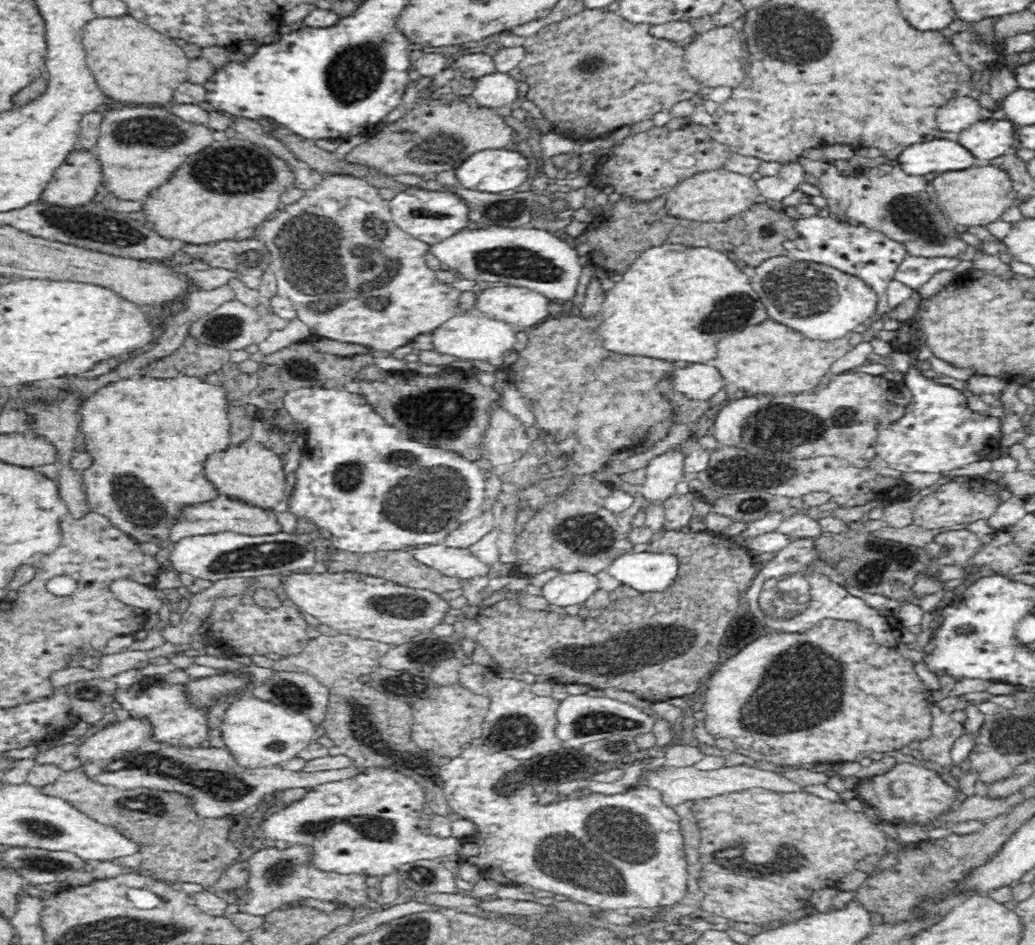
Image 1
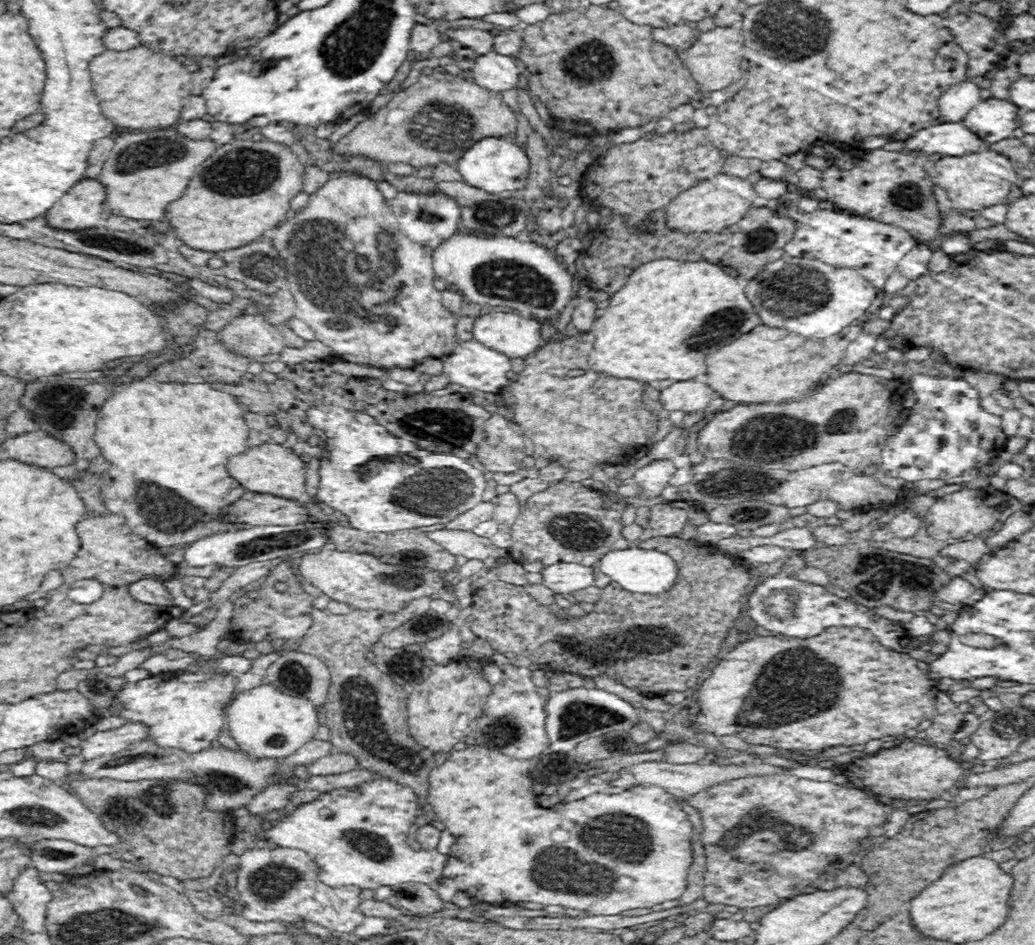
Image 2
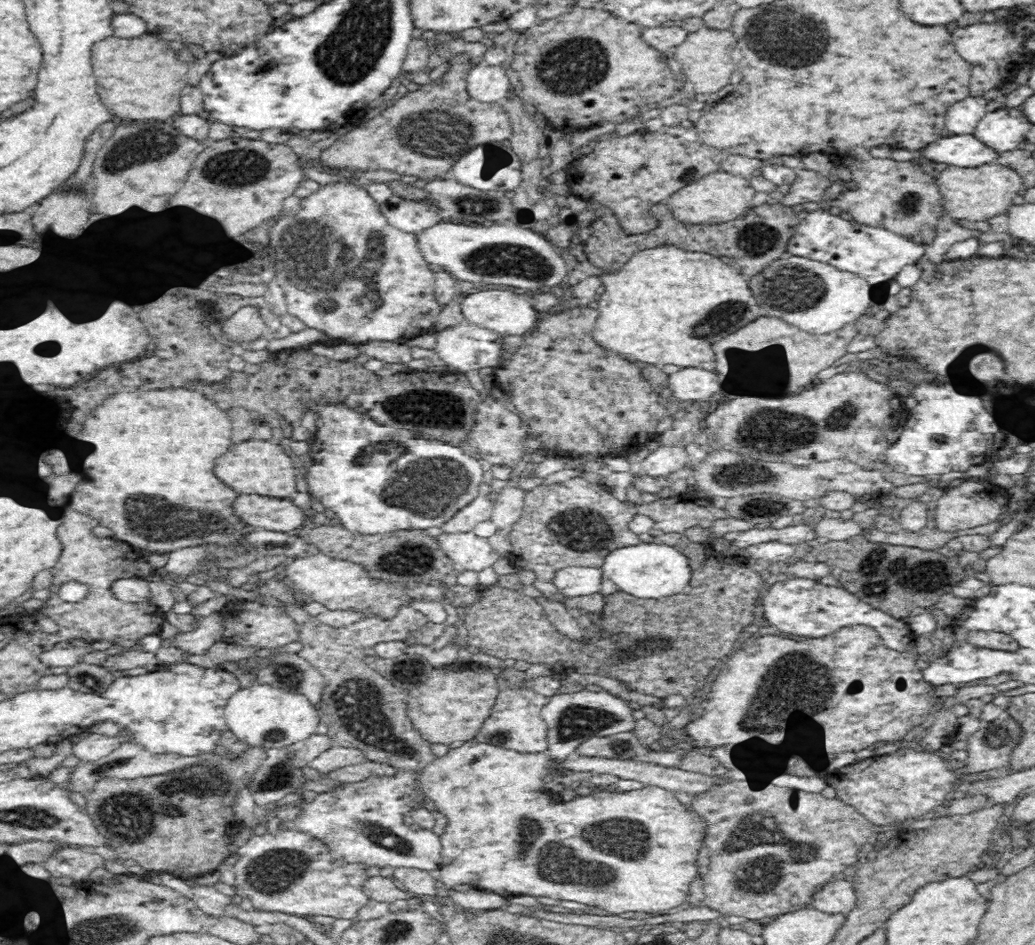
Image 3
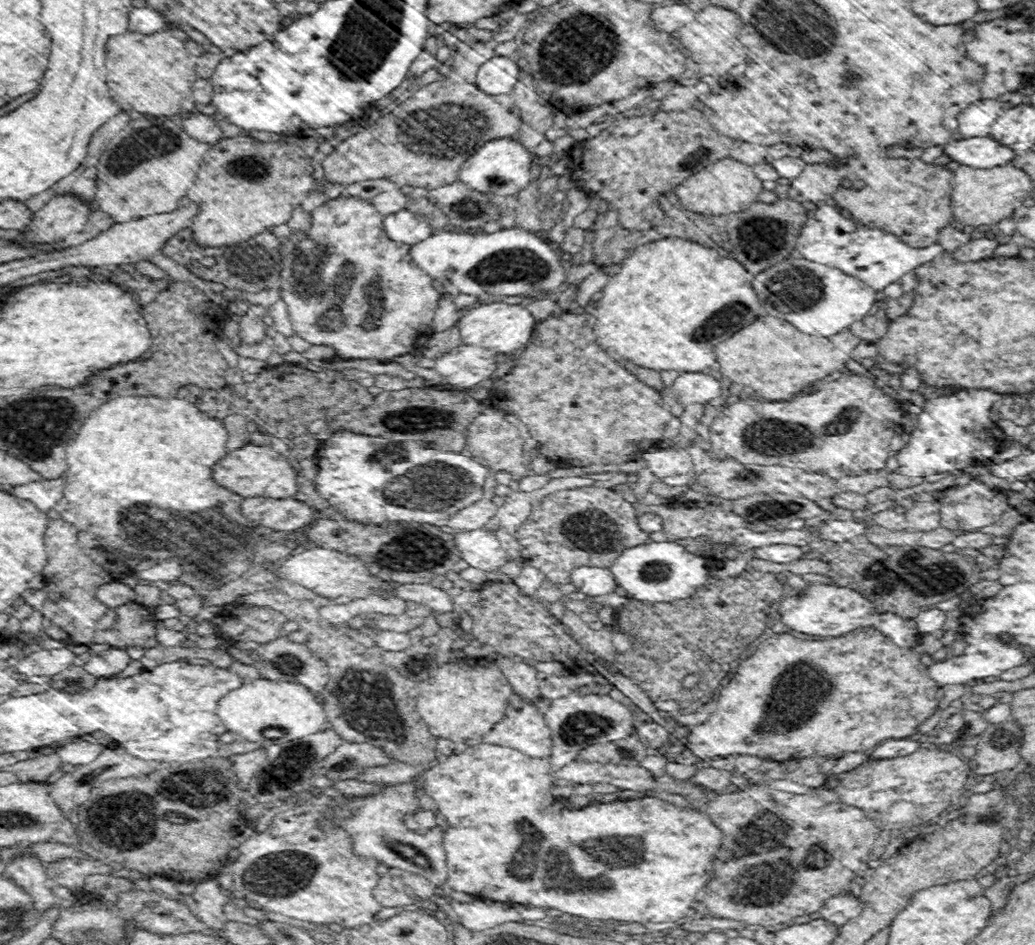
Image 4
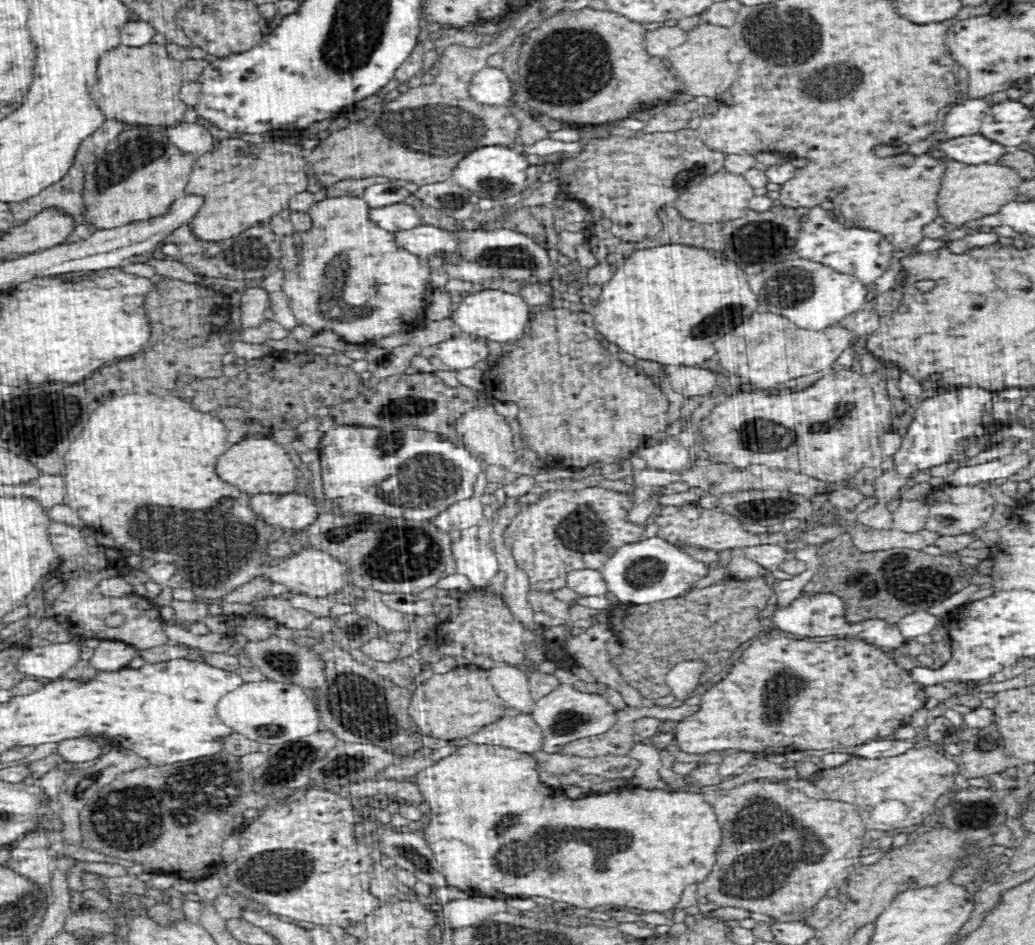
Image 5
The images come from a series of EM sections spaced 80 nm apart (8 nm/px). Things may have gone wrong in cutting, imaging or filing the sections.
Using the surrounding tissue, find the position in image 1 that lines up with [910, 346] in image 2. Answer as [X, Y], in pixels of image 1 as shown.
[906, 355]

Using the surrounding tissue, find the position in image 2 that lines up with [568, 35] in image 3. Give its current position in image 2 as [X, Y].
[581, 32]

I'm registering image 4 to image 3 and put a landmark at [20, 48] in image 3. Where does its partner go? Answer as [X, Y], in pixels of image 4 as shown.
[32, 38]

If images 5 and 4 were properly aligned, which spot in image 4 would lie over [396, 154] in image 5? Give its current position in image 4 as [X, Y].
[405, 158]

